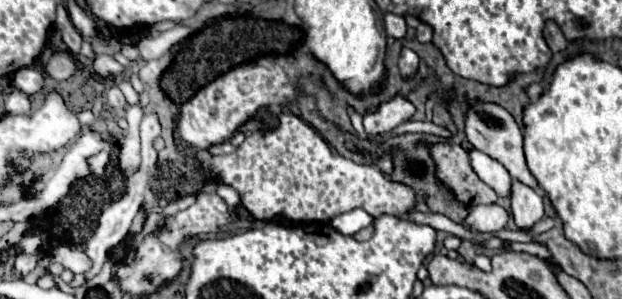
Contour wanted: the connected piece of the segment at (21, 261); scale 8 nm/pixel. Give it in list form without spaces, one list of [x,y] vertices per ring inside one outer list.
[[[26,253],[16,255],[16,275],[24,277],[24,275],[30,273],[34,267],[36,267],[36,257],[34,257],[34,255],[26,255]]]

